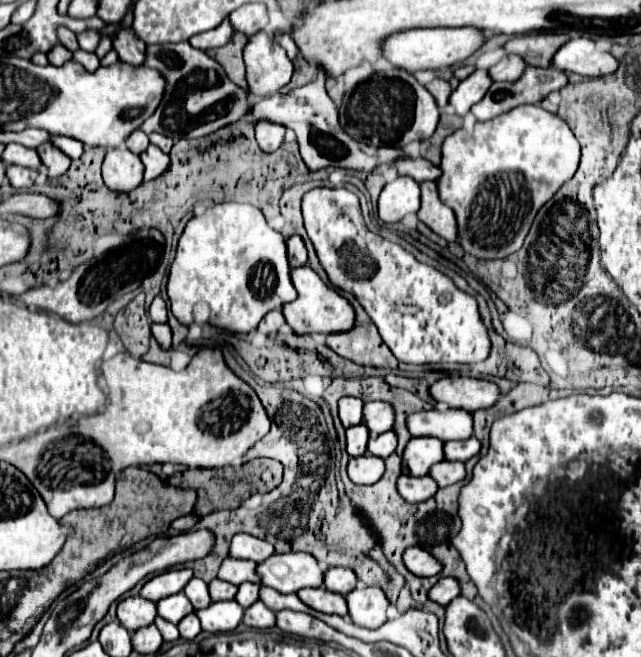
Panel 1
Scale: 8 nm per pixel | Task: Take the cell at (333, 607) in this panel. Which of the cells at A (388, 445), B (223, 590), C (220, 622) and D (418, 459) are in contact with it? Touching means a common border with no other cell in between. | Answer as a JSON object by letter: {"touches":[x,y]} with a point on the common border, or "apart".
{"A":"apart","B":"apart","C":"apart","D":"apart"}

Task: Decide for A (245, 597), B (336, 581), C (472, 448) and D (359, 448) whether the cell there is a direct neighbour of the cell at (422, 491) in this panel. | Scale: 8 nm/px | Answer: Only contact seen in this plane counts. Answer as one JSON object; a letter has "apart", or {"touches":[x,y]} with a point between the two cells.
{"A":"apart","B":"apart","C":"apart","D":"apart"}

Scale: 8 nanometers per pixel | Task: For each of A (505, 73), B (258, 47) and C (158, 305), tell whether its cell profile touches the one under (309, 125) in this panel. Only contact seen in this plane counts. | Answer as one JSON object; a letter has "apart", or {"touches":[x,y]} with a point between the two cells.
{"A":"apart","B":{"touches":[266,96]},"C":"apart"}

